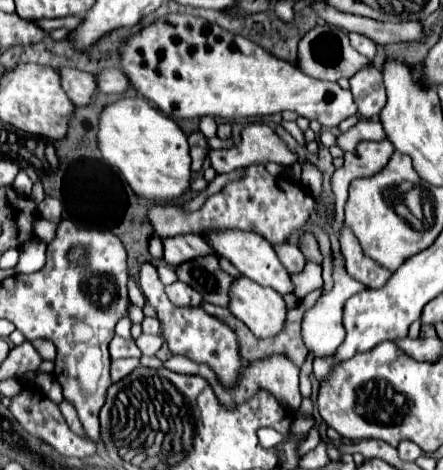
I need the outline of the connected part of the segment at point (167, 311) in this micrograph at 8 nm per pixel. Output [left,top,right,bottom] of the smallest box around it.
[138,264,248,390]

